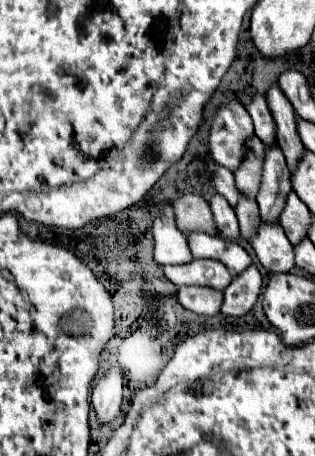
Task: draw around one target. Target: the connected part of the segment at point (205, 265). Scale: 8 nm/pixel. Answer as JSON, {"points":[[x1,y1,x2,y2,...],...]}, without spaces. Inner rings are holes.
{"points":[[192,259,184,265,166,265,164,275,174,285,208,285,224,291,232,281,232,273,224,263,214,259]]}

